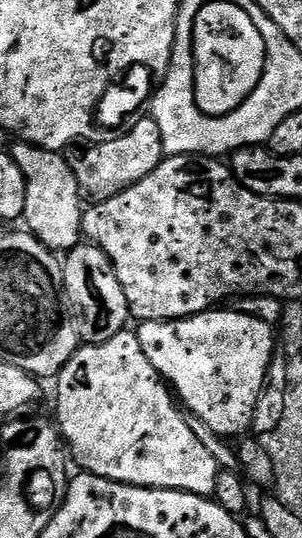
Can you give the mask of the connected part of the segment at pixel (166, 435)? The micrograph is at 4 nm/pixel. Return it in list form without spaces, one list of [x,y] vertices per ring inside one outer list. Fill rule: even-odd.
[[[124,331],[113,335],[113,339],[109,339],[105,343],[97,343],[96,345],[80,344],[78,351],[69,359],[69,363],[65,363],[63,370],[57,374],[58,381],[59,386],[55,389],[55,413],[53,412],[53,417],[58,424],[66,448],[69,450],[70,460],[74,464],[76,461],[80,465],[78,468],[82,472],[92,473],[101,479],[116,481],[122,485],[136,485],[142,489],[172,489],[173,491],[192,493],[198,497],[206,498],[210,498],[214,494],[217,487],[217,475],[221,471],[217,459],[213,459],[213,455],[209,455],[207,448],[202,445],[201,439],[197,439],[197,435],[193,435],[193,431],[189,431],[189,423],[186,416],[181,412],[172,390],[168,388],[163,378],[159,376],[159,373],[153,367],[153,363],[149,363],[149,358],[145,356],[145,351],[141,351],[138,332]]]

